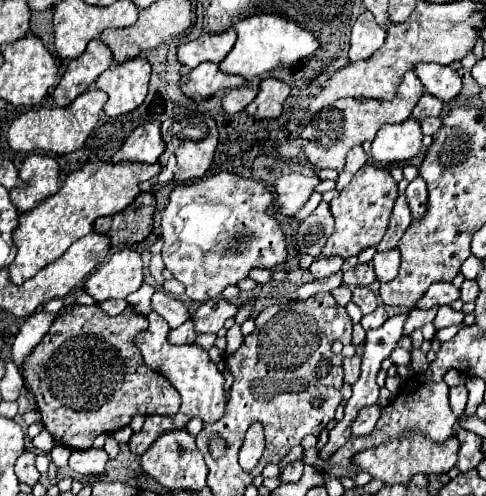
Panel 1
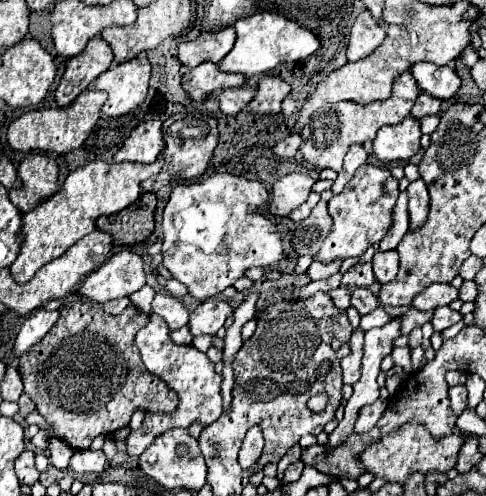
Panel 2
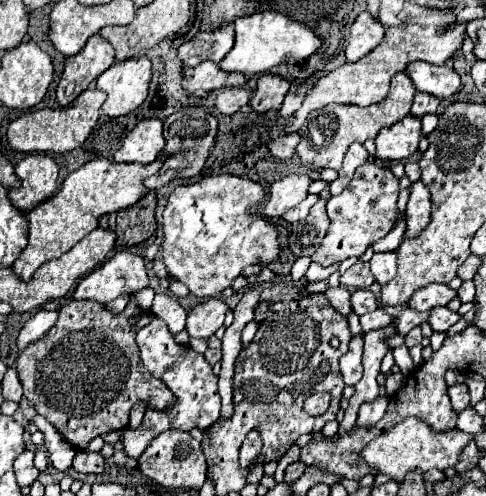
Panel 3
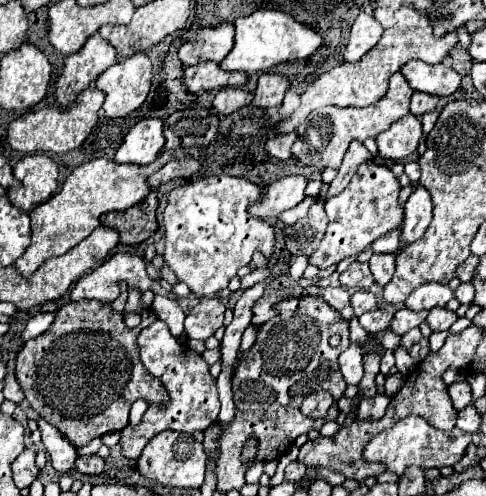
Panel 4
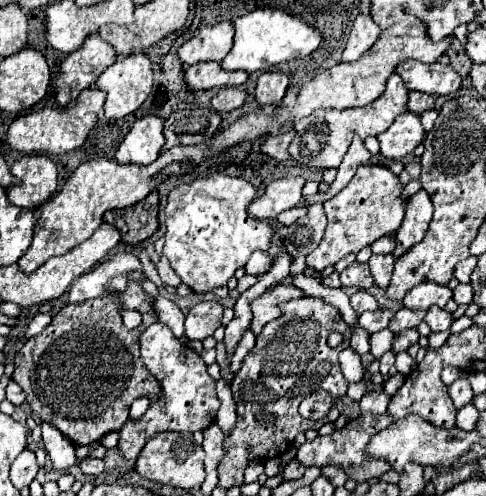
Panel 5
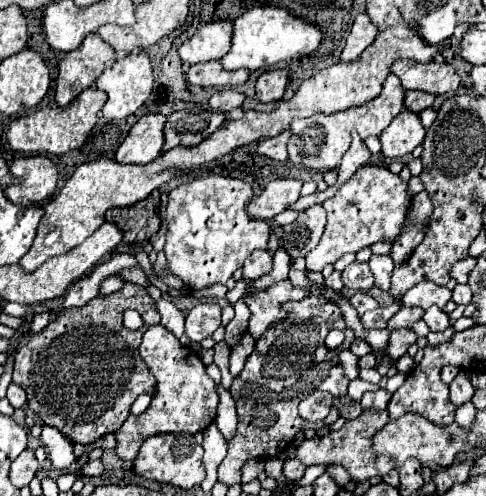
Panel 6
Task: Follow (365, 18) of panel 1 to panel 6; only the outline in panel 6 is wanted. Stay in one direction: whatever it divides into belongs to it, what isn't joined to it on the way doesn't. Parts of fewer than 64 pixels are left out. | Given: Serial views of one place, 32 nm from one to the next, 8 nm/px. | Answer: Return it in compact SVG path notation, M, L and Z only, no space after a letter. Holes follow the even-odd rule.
M358 14L354 24L352 24L352 30L348 34L348 40L346 40L346 46L342 50L342 62L352 62L352 60L358 60L360 54L376 40L378 36L378 26L370 22L368 14Z

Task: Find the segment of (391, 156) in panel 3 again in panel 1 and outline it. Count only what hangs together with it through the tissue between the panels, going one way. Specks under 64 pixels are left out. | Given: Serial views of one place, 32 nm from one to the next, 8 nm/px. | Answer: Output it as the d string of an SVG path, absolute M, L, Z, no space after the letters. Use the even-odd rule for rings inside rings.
M408 118L400 124L384 124L374 142L372 142L372 158L380 164L404 162L418 156L422 150L422 132L420 122Z

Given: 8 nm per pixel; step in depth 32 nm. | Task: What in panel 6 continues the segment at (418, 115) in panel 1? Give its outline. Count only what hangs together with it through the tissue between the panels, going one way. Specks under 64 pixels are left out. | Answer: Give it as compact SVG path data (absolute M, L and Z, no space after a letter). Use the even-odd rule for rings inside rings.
M406 90L406 102L404 102L404 106L406 106L410 112L416 112L416 114L420 114L422 110L426 110L426 108L432 108L432 104L434 104L434 96L430 96L428 92Z

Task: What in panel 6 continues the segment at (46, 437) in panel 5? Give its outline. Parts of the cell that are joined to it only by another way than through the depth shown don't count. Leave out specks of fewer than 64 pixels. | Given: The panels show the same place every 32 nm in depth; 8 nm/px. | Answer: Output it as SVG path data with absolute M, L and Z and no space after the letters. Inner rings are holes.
M44 424L40 440L42 440L42 446L46 448L48 458L50 458L54 468L66 470L66 468L70 468L76 462L72 442L66 436L62 436L54 426L46 426Z

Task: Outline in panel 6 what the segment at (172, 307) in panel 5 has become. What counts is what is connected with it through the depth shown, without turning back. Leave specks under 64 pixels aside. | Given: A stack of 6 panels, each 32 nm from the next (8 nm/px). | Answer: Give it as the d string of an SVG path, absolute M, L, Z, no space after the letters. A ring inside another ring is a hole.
M160 298L156 302L156 308L158 308L158 314L162 316L160 324L166 326L170 332L174 332L176 338L180 338L184 334L184 314L176 308L174 302L170 302L166 298Z

